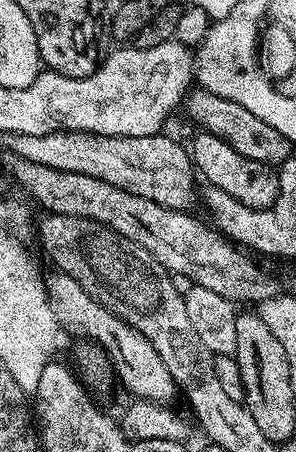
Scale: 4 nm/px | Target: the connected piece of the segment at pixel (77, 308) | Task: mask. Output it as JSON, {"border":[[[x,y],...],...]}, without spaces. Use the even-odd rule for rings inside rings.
{"border":[[[51,270],[51,273],[47,276],[47,296],[45,296],[45,300],[46,303],[50,304],[52,311],[55,312],[56,321],[64,329],[67,327],[69,331],[83,336],[79,338],[86,338],[88,341],[98,344],[107,353],[118,383],[120,380],[132,392],[132,397],[140,400],[171,402],[171,399],[177,396],[173,374],[169,374],[169,370],[165,370],[165,362],[161,362],[161,354],[157,354],[157,350],[153,350],[153,342],[149,342],[149,338],[145,338],[145,334],[141,334],[136,328],[130,328],[120,316],[113,314],[104,304],[97,303],[77,282],[77,278],[73,278],[67,272]]]}

